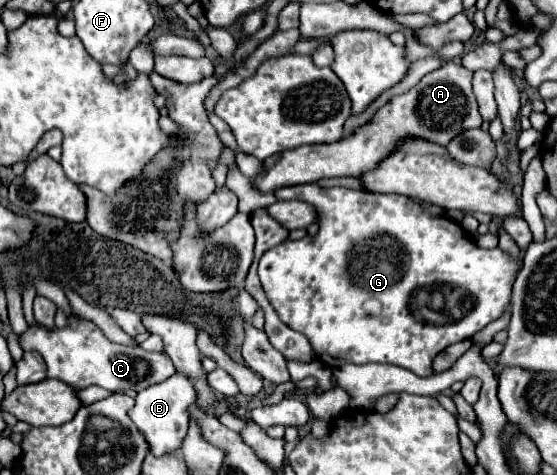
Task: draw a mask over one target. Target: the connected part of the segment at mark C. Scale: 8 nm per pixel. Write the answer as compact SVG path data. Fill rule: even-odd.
M68 317L68 325L62 329L48 329L40 323L34 323L22 335L18 335L18 341L24 351L36 351L42 355L48 367L48 377L70 383L74 389L98 385L108 391L140 391L154 383L162 383L164 379L176 373L166 353L150 353L142 347L132 349L116 345L102 333L102 329L96 323L80 317Z

